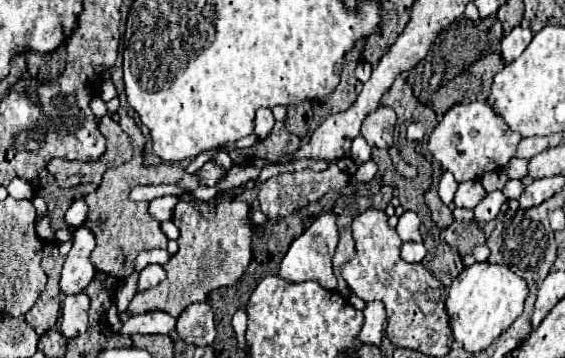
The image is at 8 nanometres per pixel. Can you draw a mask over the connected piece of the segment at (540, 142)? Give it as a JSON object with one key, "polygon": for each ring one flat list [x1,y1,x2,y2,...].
{"polygon":[[528,137,528,139,522,139,518,143,516,157,520,157,520,159,532,159,534,155,542,153,544,149,548,149,548,137]]}

